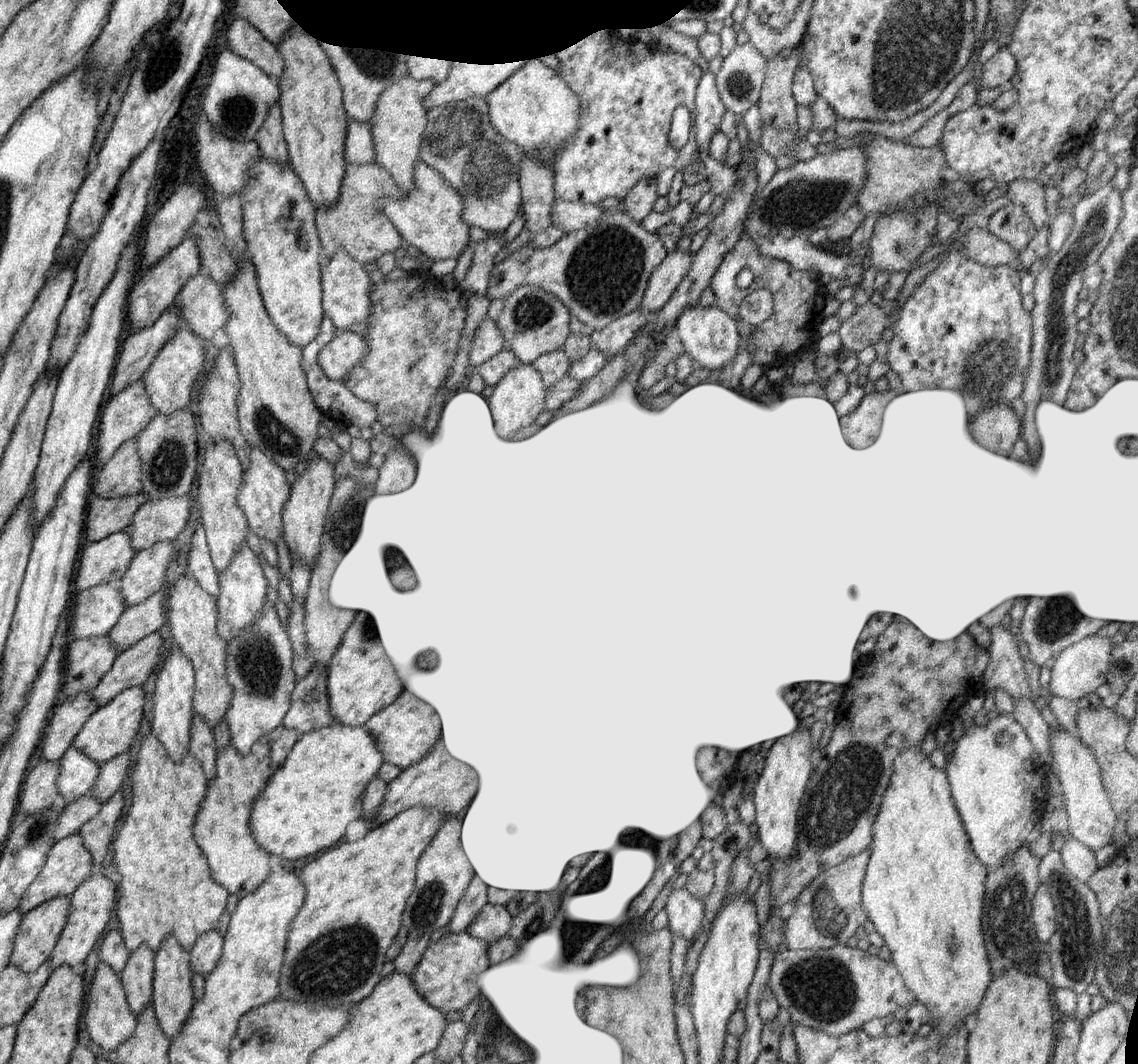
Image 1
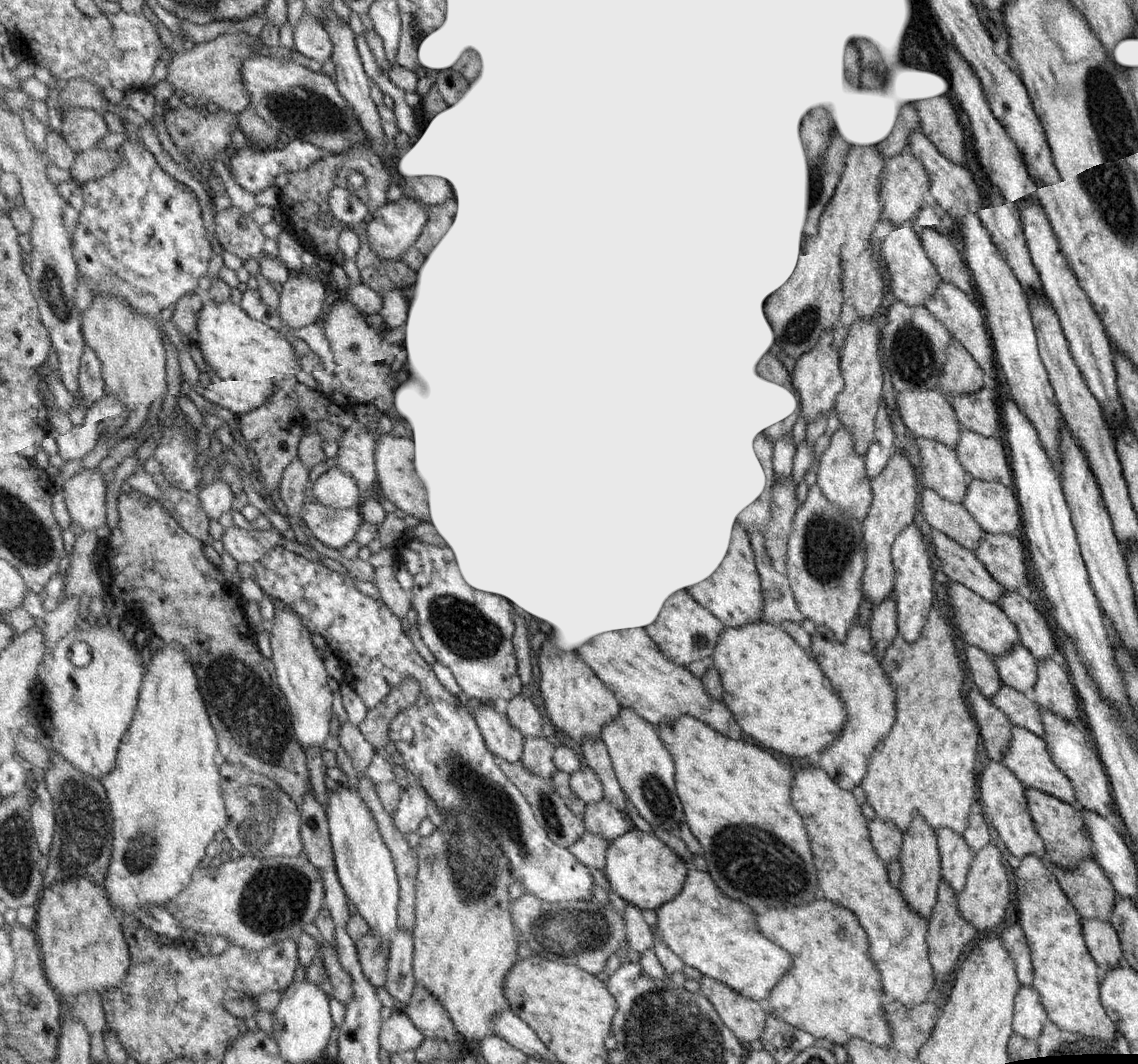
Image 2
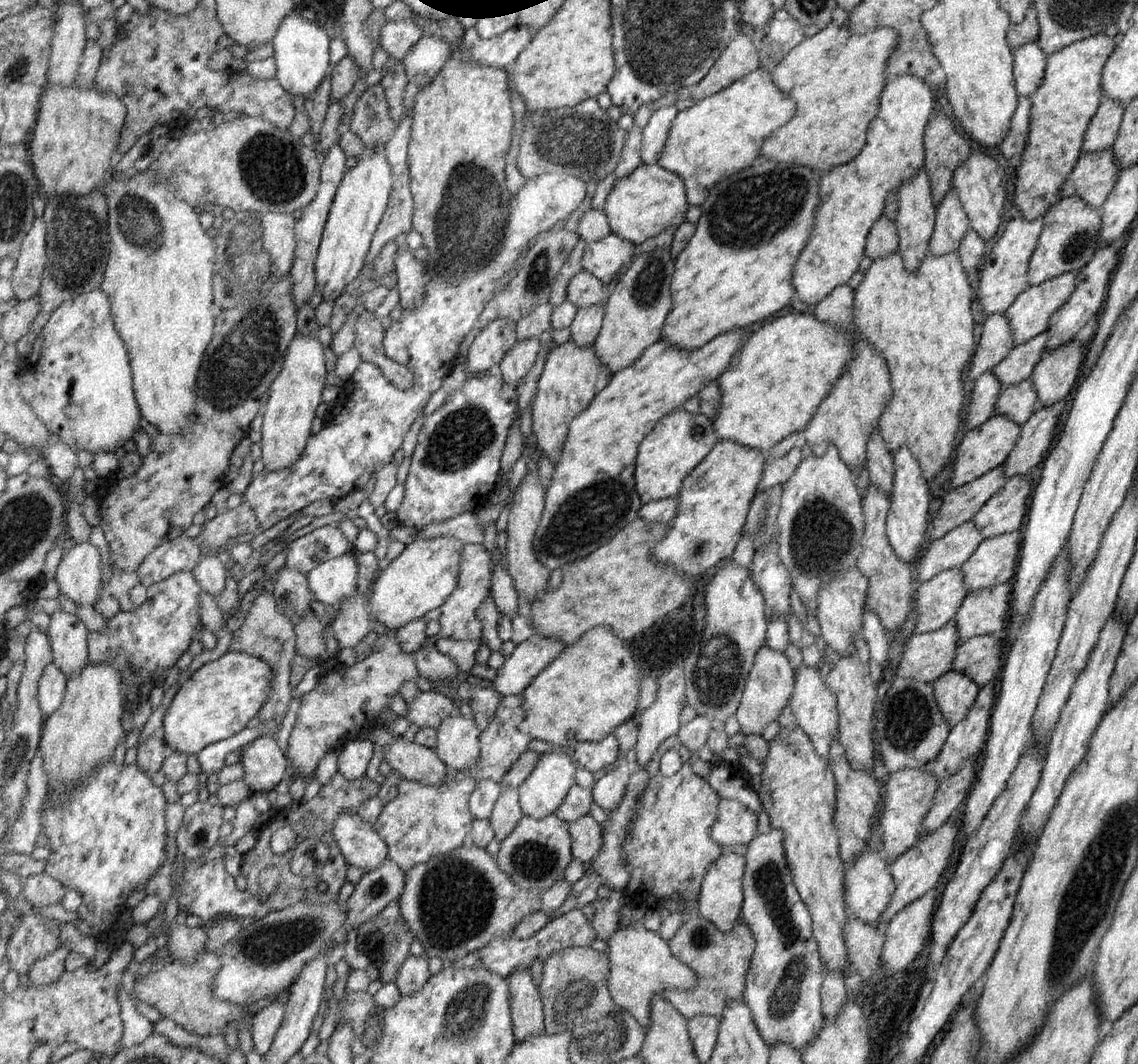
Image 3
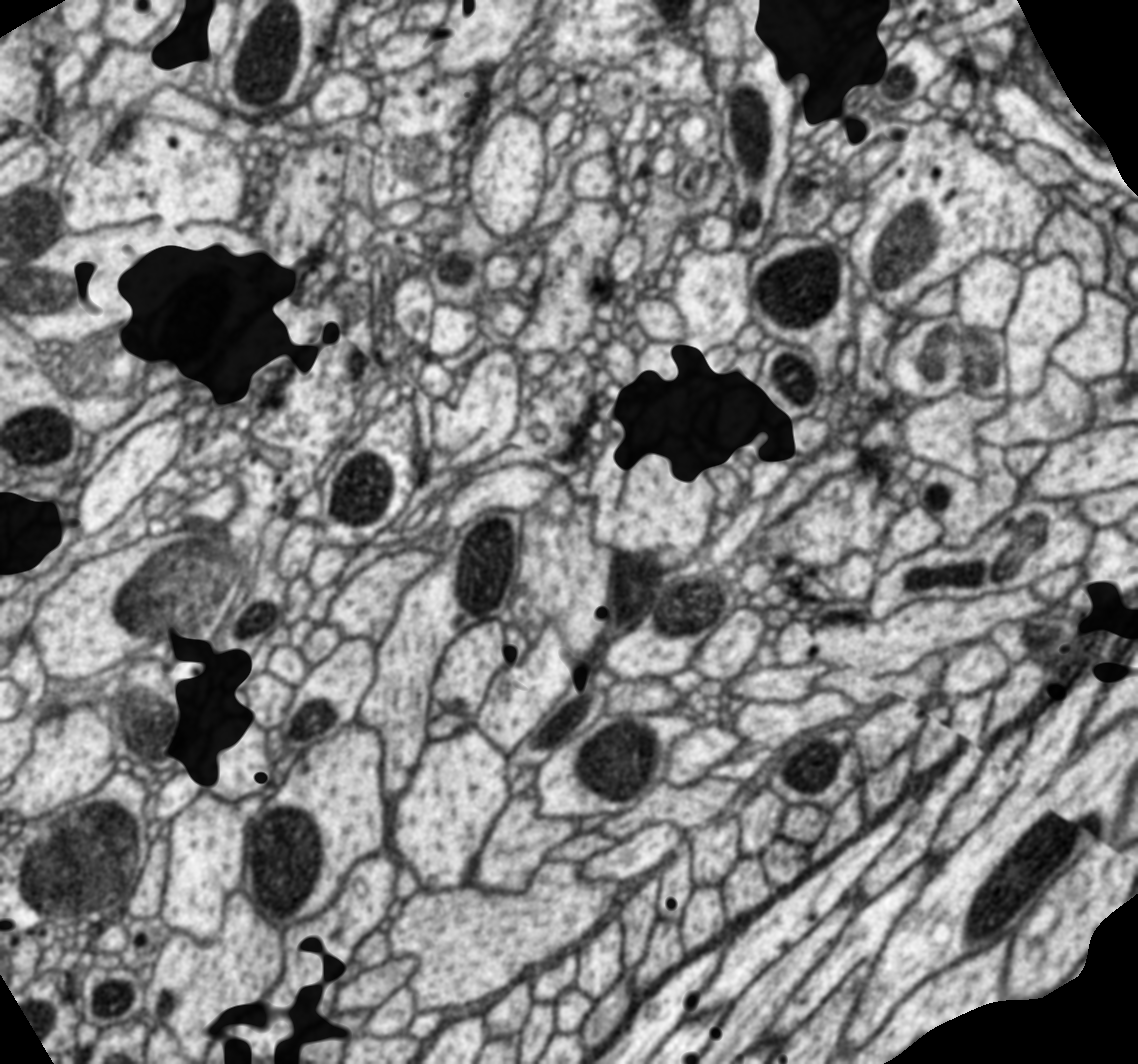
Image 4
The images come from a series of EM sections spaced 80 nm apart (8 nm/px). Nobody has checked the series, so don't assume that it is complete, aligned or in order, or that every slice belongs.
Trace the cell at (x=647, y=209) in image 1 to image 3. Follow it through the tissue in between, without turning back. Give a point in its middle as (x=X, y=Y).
(x=413, y=973)

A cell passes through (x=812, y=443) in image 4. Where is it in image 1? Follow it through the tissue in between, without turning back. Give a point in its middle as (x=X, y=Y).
(x=487, y=342)

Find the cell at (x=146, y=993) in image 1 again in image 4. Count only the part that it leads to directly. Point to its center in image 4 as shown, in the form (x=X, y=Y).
(x=392, y=1018)

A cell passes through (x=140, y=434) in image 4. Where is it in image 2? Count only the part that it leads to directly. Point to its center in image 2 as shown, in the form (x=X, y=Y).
(x=364, y=867)

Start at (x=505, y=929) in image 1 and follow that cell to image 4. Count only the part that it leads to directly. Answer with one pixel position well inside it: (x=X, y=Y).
(x=268, y=699)

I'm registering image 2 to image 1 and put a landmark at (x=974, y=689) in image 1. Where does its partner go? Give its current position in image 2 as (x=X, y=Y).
(x=107, y=603)

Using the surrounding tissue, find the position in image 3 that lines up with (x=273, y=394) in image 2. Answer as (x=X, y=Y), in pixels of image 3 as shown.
(x=261, y=674)

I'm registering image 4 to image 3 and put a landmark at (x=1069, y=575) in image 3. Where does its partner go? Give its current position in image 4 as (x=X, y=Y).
(x=751, y=969)

